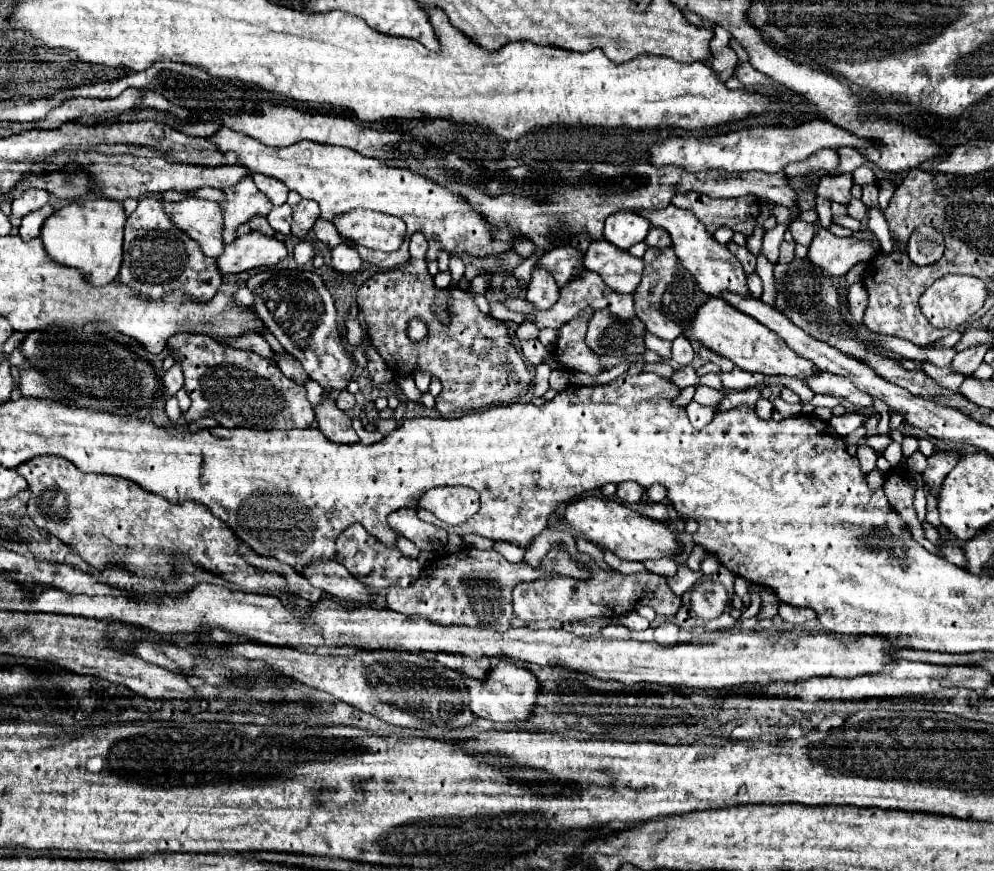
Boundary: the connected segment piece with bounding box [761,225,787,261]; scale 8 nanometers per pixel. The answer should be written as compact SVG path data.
M787 225L783 227L775 227L773 231L767 231L767 235L763 237L763 255L767 255L769 261L777 261L779 255L779 243L783 241L783 233L787 231Z

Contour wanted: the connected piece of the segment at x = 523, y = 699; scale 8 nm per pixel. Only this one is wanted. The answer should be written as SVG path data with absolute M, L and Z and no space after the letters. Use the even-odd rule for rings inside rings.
M499 662L495 668L489 671L489 676L485 677L485 681L469 678L459 670L455 670L455 672L462 677L466 688L471 692L469 703L475 716L504 723L523 721L531 715L533 705L535 705L535 691L539 689L539 681L535 679L535 675L529 669Z

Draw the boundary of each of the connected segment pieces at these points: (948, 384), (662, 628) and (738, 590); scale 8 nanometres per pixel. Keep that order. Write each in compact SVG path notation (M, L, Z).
M923 365L923 371L933 379L937 381L937 385L945 387L945 389L953 389L953 391L958 392L961 384L965 380L965 376L959 373L953 373L949 367L935 367L935 365Z
M663 623L655 629L655 641L663 645L675 645L679 641L679 627L673 623Z
M737 577L734 584L735 594L737 594L743 603L743 606L748 607L750 605L750 597L748 593L750 583L743 579L743 577Z

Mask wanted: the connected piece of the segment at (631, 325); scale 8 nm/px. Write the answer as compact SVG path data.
M599 309L589 321L585 343L597 355L641 355L645 363L659 361L659 355L645 349L645 325L639 317L633 321L617 321L607 309Z

